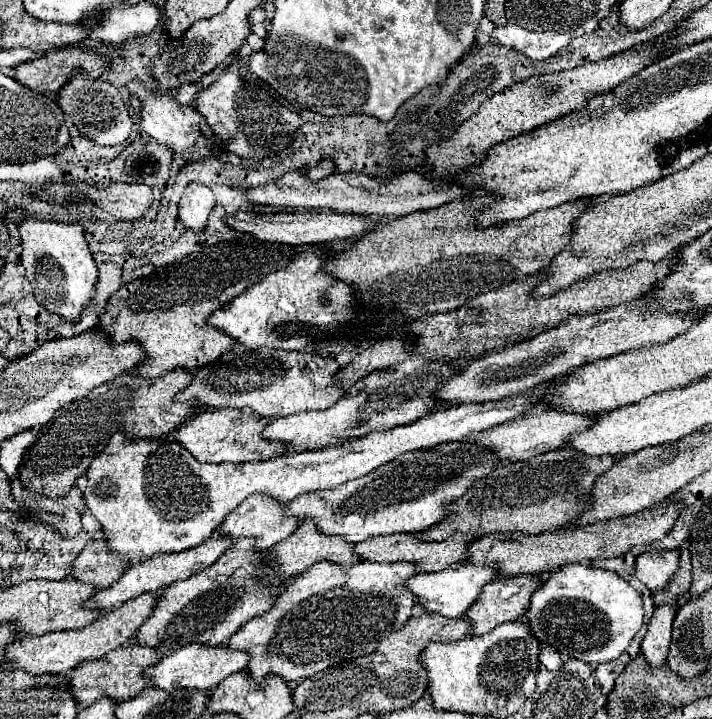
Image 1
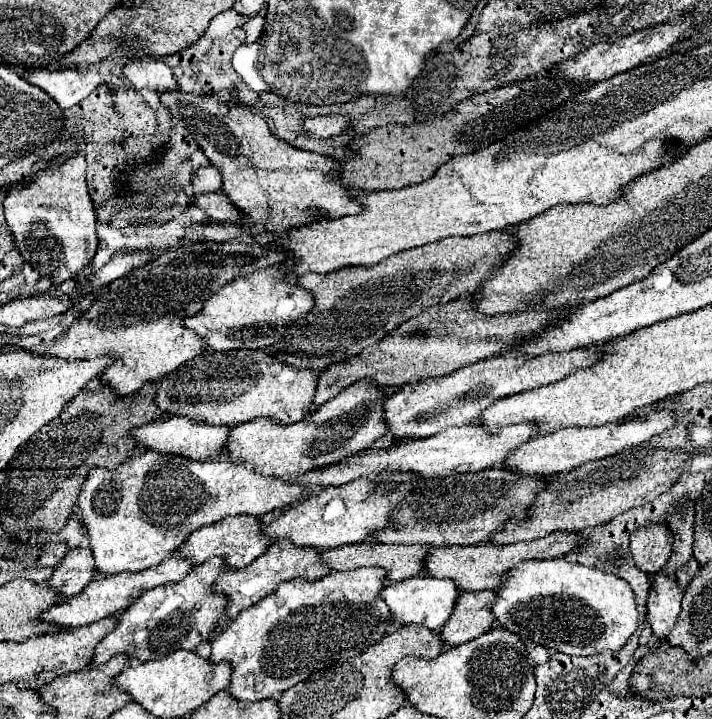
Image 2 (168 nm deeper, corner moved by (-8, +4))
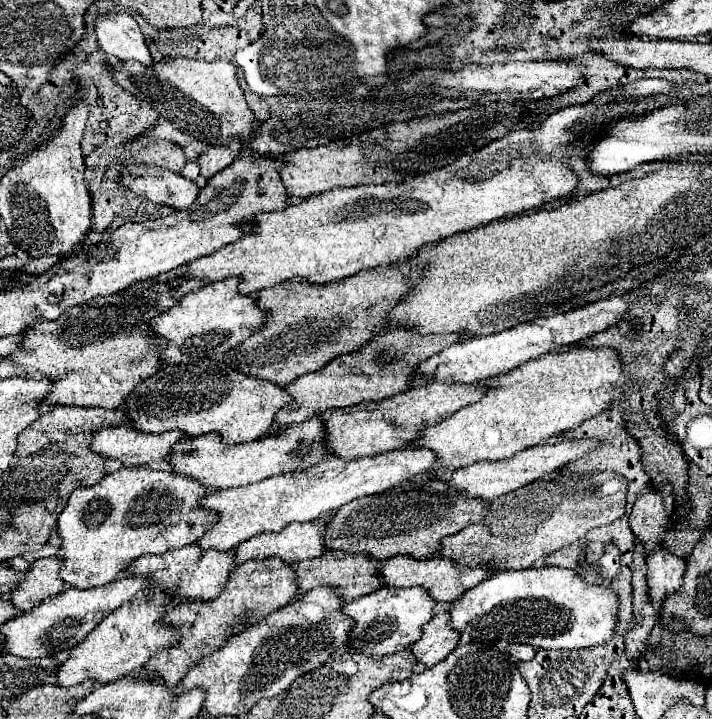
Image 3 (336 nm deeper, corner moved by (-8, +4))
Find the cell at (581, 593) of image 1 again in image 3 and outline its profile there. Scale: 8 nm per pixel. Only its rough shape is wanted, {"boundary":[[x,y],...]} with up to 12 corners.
{"boundary":[[499,570],[449,606],[477,640],[609,642],[619,596],[575,570]]}

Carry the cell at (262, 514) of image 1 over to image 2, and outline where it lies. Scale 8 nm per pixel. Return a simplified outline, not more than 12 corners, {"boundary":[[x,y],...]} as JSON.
{"boundary":[[257,516],[195,530],[177,554],[195,566],[223,556],[247,568],[271,540]]}

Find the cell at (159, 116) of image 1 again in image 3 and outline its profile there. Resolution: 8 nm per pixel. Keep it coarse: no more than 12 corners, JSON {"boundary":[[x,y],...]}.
{"boundary":[[97,16],[97,40],[121,62],[153,66],[133,16]]}

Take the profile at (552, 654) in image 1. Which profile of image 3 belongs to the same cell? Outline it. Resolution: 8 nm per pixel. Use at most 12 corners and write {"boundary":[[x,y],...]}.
{"boundary":[[527,644],[507,648],[517,660],[531,660],[537,650]]}

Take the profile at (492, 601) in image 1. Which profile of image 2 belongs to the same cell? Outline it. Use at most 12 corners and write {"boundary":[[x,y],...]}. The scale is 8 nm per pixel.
{"boundary":[[493,590],[461,592],[445,646],[465,644],[491,628]]}

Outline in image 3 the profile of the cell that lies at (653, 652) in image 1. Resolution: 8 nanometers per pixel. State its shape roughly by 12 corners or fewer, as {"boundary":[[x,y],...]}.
{"boundary":[[667,548],[647,560],[649,602],[661,610],[687,564]]}

